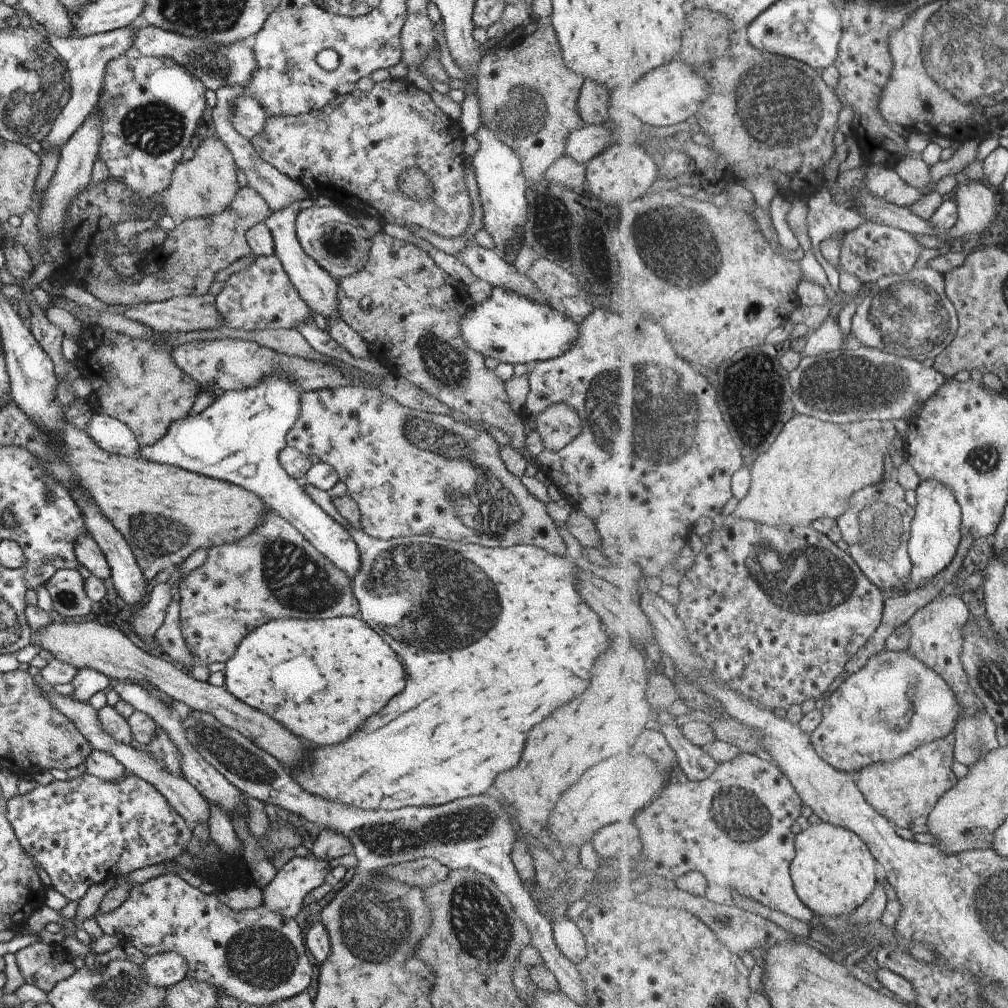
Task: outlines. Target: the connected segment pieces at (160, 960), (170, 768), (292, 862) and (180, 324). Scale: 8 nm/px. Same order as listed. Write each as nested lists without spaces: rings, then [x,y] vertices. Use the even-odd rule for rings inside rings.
[[[176,952],[150,955],[139,965],[148,983],[167,988],[178,983],[187,974],[187,961]]]
[[[156,725],[153,736],[144,746],[143,751],[156,760],[169,774],[181,776],[180,752],[161,727]]]
[[[311,854],[290,858],[275,873],[273,879],[261,888],[262,904],[281,916],[293,918],[302,908],[302,900],[311,889],[331,881],[329,863],[323,859],[316,859]]]
[[[187,295],[173,297],[154,303],[139,303],[134,308],[129,308],[124,315],[131,320],[141,322],[153,332],[191,332],[192,330],[205,330],[206,328],[219,328],[222,318],[214,305],[212,295]]]

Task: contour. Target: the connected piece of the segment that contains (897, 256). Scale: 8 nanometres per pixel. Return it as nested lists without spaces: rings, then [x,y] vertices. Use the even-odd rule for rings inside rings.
[[[865,221],[844,235],[841,241],[840,258],[836,270],[857,276],[861,284],[877,285],[879,279],[892,274],[905,274],[915,269],[919,252],[923,247],[913,238],[913,233],[905,232],[889,225]]]

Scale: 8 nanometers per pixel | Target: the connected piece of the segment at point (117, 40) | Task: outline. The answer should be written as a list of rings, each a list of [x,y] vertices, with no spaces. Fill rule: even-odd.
[[[140,21],[119,27],[104,33],[87,36],[71,36],[67,38],[47,35],[48,43],[64,60],[70,80],[70,97],[66,105],[60,110],[57,118],[45,138],[39,143],[41,149],[60,148],[60,146],[77,130],[77,127],[96,108],[102,90],[104,66],[109,59],[123,55],[134,41],[136,28],[141,28]]]

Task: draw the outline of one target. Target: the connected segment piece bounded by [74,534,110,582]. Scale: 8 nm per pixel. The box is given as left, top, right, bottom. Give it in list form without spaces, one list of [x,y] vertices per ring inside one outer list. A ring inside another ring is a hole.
[[[89,535],[77,536],[74,540],[74,555],[78,564],[84,566],[91,575],[96,576],[101,582],[110,576],[103,553]]]

